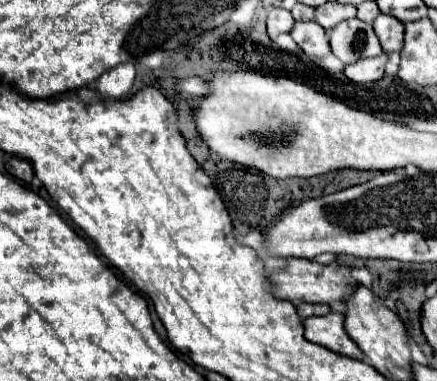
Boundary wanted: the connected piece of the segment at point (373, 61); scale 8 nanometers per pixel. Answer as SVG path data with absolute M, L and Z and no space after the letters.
M380 54L376 58L364 58L364 60L358 60L354 64L348 64L344 68L344 74L356 84L376 82L384 76L386 62L388 62L388 54Z

